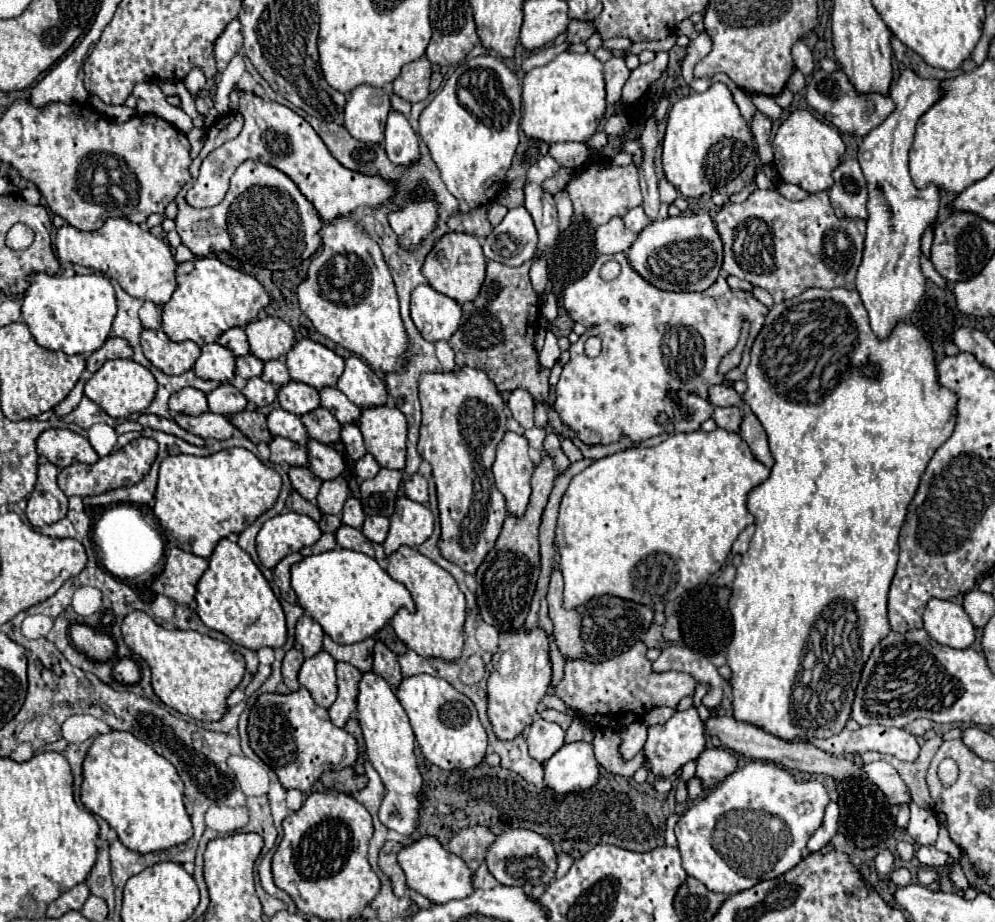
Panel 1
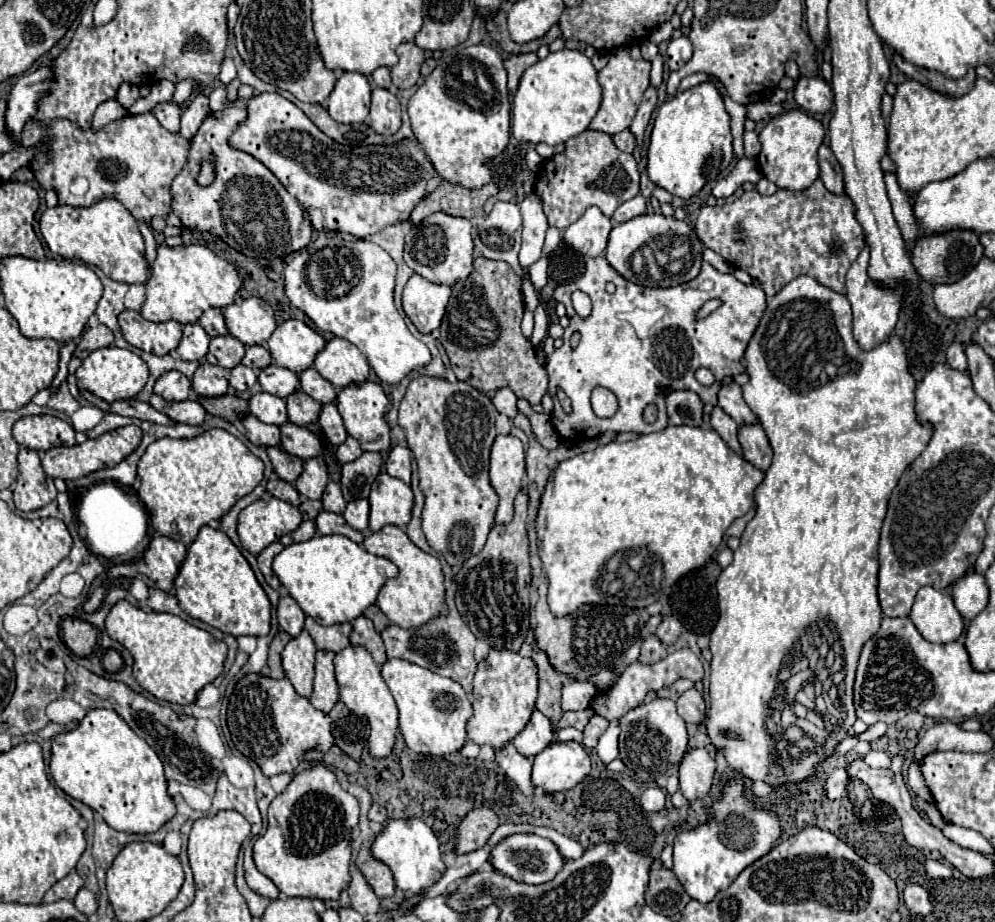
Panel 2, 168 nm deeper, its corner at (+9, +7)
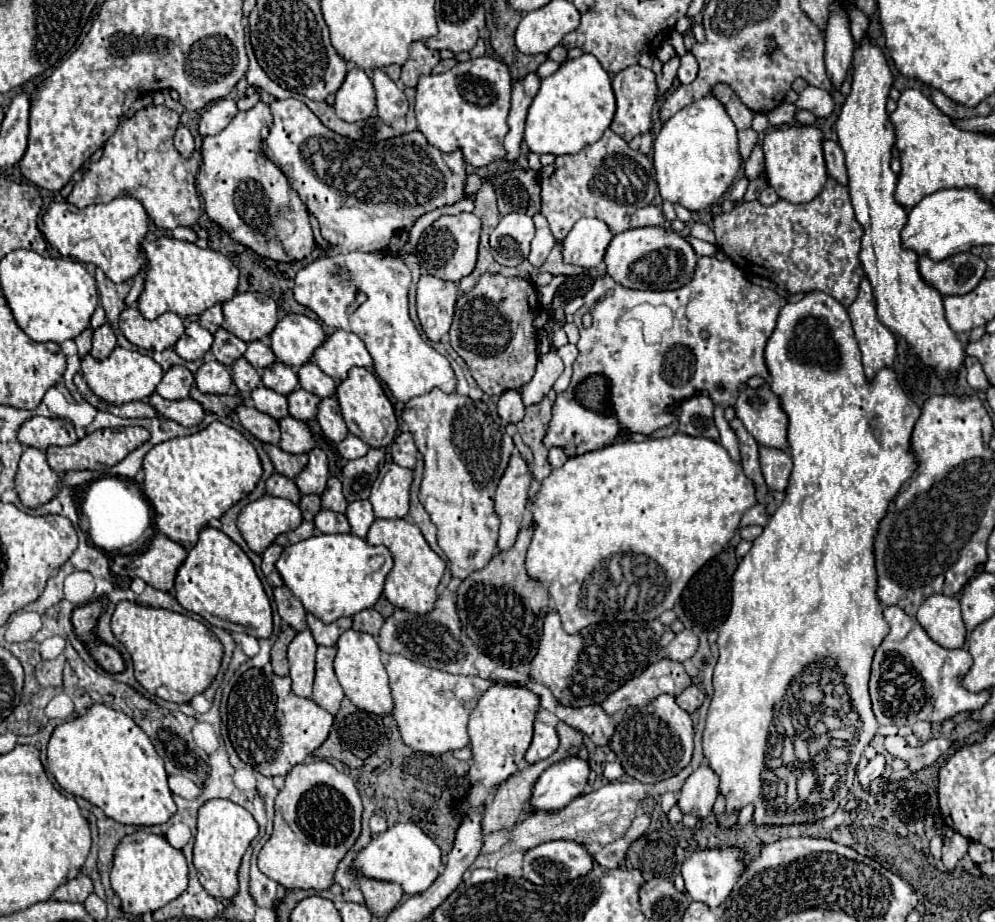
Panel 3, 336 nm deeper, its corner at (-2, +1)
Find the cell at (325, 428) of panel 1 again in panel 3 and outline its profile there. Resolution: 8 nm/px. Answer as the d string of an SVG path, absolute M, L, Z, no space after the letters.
M297 387L289 397L289 415L307 423L311 419L315 419L317 411L319 411L319 397L317 395L311 395L309 391Z

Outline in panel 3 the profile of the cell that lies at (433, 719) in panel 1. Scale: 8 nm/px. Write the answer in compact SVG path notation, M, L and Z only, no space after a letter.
M391 655L387 665L389 685L395 699L393 719L399 725L405 745L427 755L443 755L447 751L467 747L467 719L481 695L491 687L491 681L485 681L481 677L449 675L401 655Z

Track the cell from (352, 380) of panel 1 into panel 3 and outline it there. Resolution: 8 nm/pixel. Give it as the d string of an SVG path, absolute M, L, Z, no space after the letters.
M341 329L327 337L327 341L313 353L311 361L337 381L347 379L351 367L373 367L373 359L363 341L355 333Z

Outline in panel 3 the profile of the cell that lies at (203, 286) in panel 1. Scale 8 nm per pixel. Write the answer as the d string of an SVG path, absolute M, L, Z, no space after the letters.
M161 237L153 243L143 241L141 255L147 259L145 291L139 297L139 311L145 319L157 319L167 311L179 317L201 315L207 307L225 303L237 293L239 269L223 253L213 249L201 249L173 237Z

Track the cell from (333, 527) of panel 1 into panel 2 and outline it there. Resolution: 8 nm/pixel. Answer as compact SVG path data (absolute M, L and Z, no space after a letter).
M302 499L302 503L300 503L298 509L300 509L302 517L308 517L310 521L314 521L316 513L322 511L322 503L320 501L312 501L312 499Z

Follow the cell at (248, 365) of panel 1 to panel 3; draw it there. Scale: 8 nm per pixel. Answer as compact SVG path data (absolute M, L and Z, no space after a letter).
M219 329L215 335L215 341L211 345L211 353L215 355L215 359L227 367L231 367L235 363L235 359L243 357L247 351L247 343L243 343L241 339L237 339L233 333Z

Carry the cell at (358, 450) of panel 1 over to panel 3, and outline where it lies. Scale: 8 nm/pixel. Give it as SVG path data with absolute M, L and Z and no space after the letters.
M335 397L329 399L321 399L319 403L319 413L317 413L317 421L323 429L323 433L333 441L333 443L341 443L349 431L347 425L343 423L343 415L339 411L339 401Z

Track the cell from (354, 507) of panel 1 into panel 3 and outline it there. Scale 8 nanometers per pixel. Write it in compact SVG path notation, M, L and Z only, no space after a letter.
M331 477L327 481L327 489L321 495L321 503L323 503L323 509L335 511L335 513L345 513L347 511L347 499L343 497L341 481L337 477Z

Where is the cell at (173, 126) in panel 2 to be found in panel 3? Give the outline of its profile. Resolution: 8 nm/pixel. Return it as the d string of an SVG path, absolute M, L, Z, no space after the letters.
M179 125L177 127L177 131L175 131L175 147L177 147L177 151L179 153L183 153L183 155L191 155L191 151L195 149L195 145L193 145L193 135L191 135L191 131L185 127L185 125Z

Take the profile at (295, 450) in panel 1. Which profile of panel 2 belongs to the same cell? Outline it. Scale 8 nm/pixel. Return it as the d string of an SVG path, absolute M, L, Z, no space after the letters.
M244 413L242 415L242 425L244 425L244 435L254 443L254 445L278 445L280 443L280 429L276 425L268 425L258 421L254 415Z

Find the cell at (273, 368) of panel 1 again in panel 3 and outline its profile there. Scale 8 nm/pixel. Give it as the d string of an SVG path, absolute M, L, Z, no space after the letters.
M253 341L253 343L247 345L245 359L247 359L257 371L263 371L263 369L271 367L271 363L275 363L275 353L273 353L271 347L265 345L263 341Z

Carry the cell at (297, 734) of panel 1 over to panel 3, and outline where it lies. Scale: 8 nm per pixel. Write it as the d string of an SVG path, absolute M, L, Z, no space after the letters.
M249 669L241 675L229 695L229 739L241 761L255 767L265 777L287 775L291 767L305 763L309 755L325 743L333 727L333 715L323 711L311 699L297 697L289 677L265 675L261 669Z

